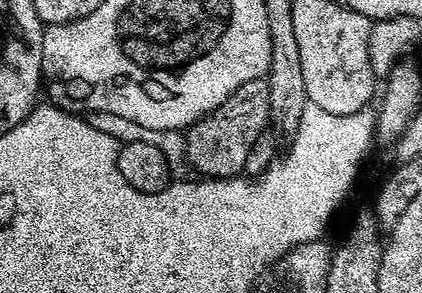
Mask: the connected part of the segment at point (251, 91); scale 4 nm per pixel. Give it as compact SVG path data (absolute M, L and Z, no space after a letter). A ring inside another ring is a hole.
M268 80L252 81L236 89L223 104L214 109L208 117L201 118L196 125L190 125L184 134L185 160L188 168L201 173L205 179L233 179L236 173L245 173L247 151L255 139L266 132L269 125L269 83Z

